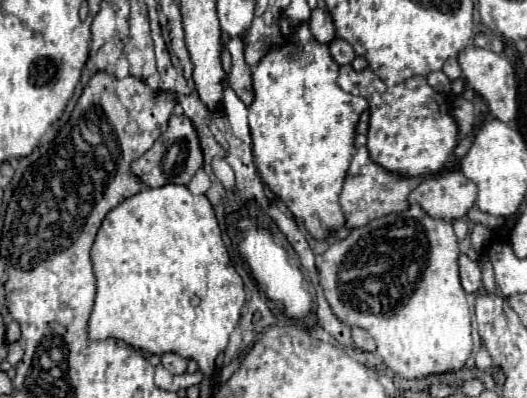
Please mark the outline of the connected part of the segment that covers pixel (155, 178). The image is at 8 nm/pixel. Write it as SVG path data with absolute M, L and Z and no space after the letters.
M171 116L169 128L159 136L159 140L147 150L139 160L131 164L131 172L145 184L145 186L165 186L165 184L181 184L187 186L193 174L203 166L203 154L199 148L197 132L189 118L185 116Z

